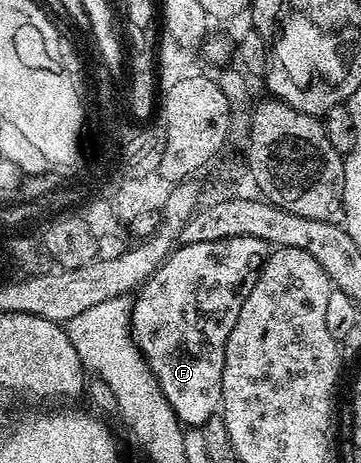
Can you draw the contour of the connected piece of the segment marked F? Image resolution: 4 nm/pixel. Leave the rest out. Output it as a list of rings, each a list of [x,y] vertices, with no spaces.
[[[237,236],[205,243],[189,243],[172,249],[167,259],[152,272],[139,287],[131,304],[131,336],[136,346],[147,357],[151,371],[165,392],[165,400],[173,408],[179,421],[187,428],[201,428],[206,421],[220,413],[223,400],[221,376],[225,368],[225,344],[245,296],[253,292],[257,276],[267,260],[269,246],[253,236]]]

